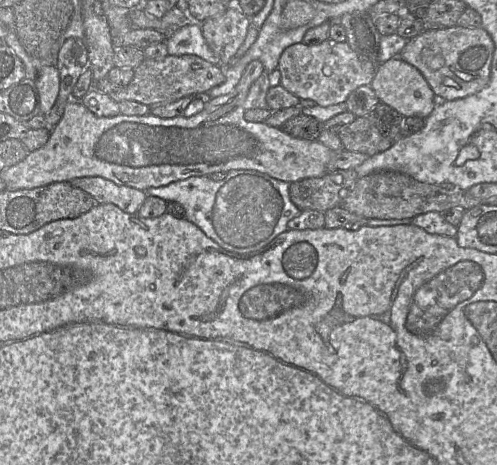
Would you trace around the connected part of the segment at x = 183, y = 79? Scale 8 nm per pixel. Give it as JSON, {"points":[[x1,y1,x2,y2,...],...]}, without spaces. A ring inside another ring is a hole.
{"points":[[185,54,167,55,164,58,146,58,134,68,134,77,126,86,118,86,108,78,99,81,93,79,93,89,107,94,117,103,125,100,137,101,144,105,171,103,193,94,205,94,225,81,225,69,214,65,199,56]]}

